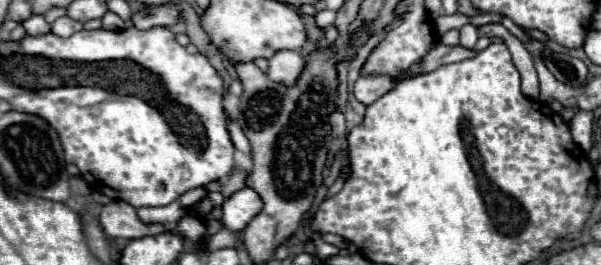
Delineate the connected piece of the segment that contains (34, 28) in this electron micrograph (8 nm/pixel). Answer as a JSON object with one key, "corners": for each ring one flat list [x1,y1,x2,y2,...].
{"corners":[[30,16,22,22,28,36,44,36,50,32,50,24,44,20,44,16]]}

